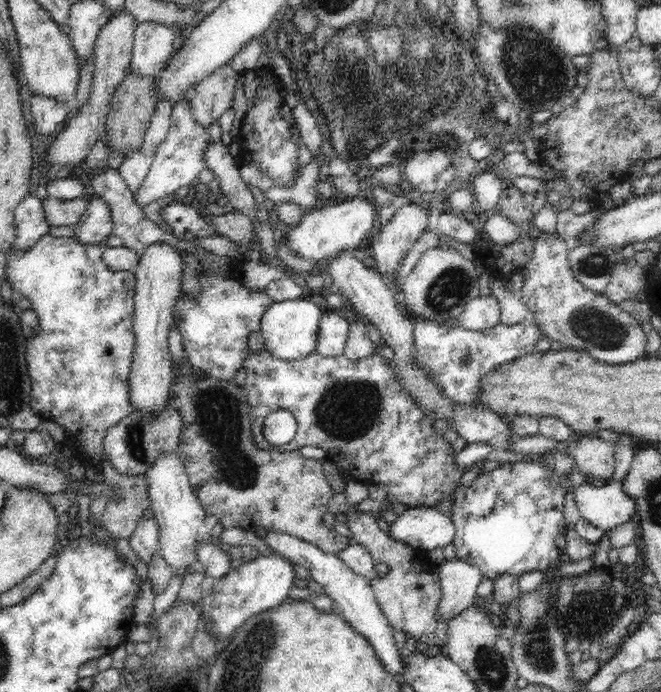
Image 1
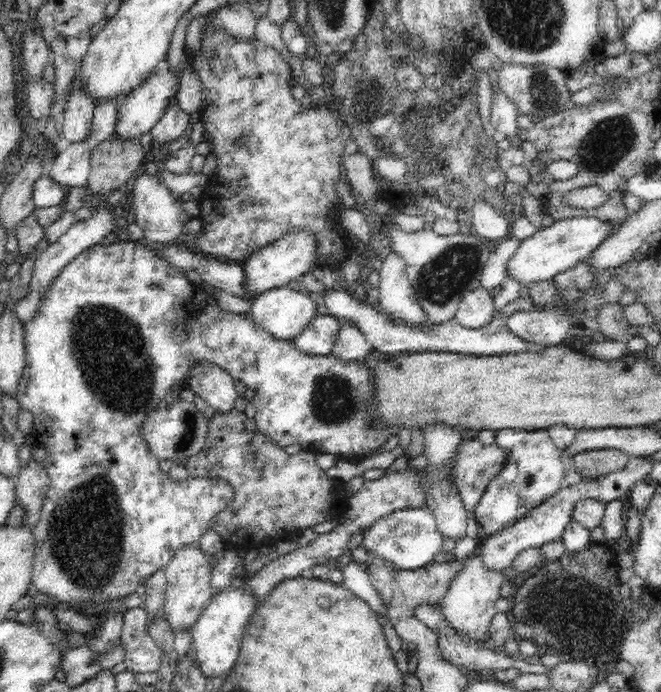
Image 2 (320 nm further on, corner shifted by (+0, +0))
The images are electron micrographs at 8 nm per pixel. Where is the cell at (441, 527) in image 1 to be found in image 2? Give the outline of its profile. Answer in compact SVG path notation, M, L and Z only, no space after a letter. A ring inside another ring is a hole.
M427 506L392 511L364 530L358 539L365 549L395 564L400 570L422 568L432 563L434 556L442 552L442 540L444 537L439 531L434 513Z

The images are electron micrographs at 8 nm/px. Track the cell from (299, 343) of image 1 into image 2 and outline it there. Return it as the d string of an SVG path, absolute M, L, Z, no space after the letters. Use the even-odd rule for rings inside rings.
M286 285L259 294L252 300L250 313L275 339L292 342L317 315L317 309L311 296Z

